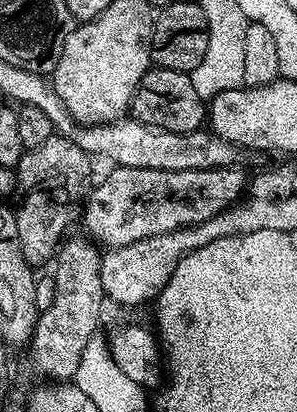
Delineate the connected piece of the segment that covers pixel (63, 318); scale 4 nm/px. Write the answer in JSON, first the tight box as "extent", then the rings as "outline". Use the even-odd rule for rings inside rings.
{"extent":[30,238,107,381],"outline":[[[69,238],[59,250],[52,272],[56,297],[52,297],[52,305],[48,305],[48,309],[40,312],[30,334],[30,363],[50,381],[73,380],[84,349],[99,334],[102,303],[107,302],[100,281],[103,252],[89,238],[81,238]]]}

